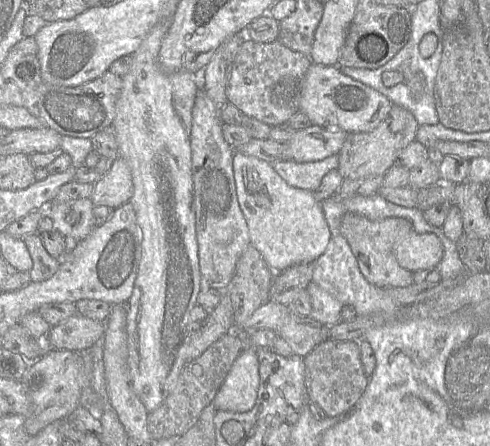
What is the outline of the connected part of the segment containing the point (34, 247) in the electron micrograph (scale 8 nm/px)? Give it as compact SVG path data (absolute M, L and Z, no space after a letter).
M40 234L26 235L23 240L32 259L32 268L28 272L30 282L41 282L52 277L58 270L59 261L47 253Z

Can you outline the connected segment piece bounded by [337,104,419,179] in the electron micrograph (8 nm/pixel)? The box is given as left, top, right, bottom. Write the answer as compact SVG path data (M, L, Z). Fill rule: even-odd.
M392 104L387 117L368 132L349 133L338 152L338 172L344 179L360 179L370 176L384 176L395 165L399 153L411 142L416 141L419 127L408 110Z

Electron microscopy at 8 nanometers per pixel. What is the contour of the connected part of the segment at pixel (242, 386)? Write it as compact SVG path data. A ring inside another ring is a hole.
M246 347L237 356L212 403L216 410L247 412L253 408L259 387L256 349Z

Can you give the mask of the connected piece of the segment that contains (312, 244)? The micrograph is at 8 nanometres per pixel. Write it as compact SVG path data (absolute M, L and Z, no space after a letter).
M239 151L233 154L233 171L237 199L247 222L250 243L260 252L267 265L275 273L281 273L299 264L314 263L332 239L321 202L315 198L314 193L289 186L274 170L272 163Z

